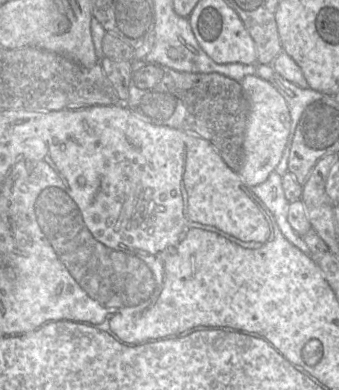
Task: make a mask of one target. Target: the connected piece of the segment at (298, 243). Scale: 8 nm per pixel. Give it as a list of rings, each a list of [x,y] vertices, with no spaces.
[[[272,172],[264,182],[254,185],[251,190],[273,215],[284,237],[301,251],[308,253],[303,237],[298,235],[288,222],[290,202],[283,188],[283,177],[277,172]]]

